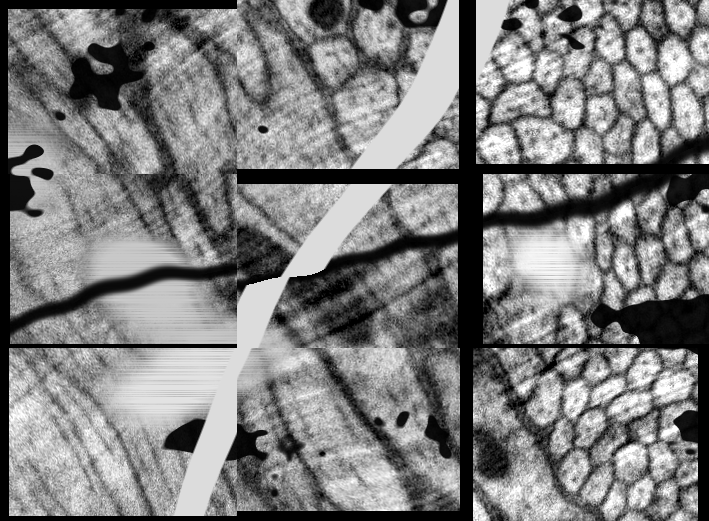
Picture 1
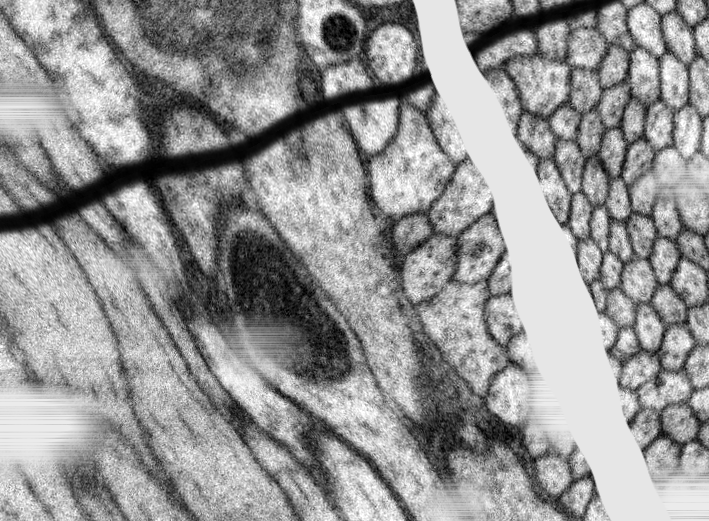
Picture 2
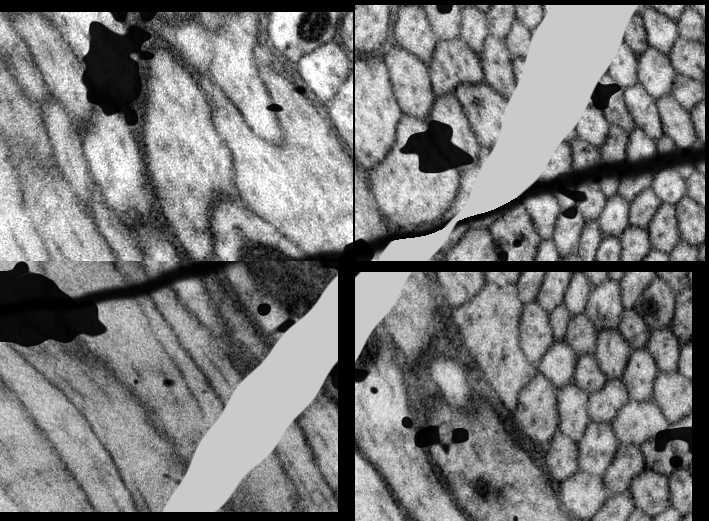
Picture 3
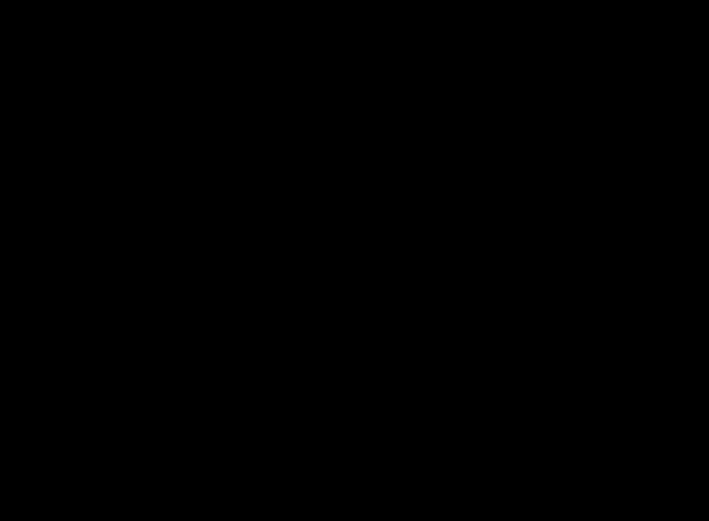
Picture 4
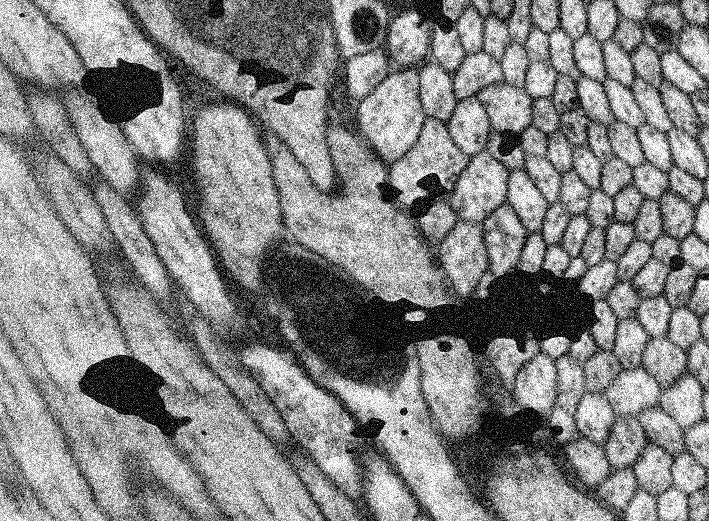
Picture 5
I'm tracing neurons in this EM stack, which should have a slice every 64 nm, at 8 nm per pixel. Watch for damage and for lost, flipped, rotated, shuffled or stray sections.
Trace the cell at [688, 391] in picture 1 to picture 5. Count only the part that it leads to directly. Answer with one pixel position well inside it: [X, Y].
[666, 361]

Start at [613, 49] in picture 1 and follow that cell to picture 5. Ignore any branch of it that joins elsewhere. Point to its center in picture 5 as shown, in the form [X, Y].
[546, 4]

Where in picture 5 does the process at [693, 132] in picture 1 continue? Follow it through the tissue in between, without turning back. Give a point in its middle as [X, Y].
[620, 65]

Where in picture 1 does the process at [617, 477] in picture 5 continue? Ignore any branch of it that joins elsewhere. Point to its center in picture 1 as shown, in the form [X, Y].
[601, 481]

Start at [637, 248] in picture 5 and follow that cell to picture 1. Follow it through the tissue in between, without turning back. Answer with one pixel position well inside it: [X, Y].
[676, 280]

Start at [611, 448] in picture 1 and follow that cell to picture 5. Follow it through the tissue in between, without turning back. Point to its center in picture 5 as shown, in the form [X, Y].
[631, 436]

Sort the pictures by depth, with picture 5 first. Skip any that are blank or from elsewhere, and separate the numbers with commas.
5, 2, 3, 1

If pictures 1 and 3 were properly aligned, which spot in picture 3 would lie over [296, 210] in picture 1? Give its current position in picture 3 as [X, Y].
[307, 218]

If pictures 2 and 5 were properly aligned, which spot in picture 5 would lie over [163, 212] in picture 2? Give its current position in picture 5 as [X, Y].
[198, 235]

